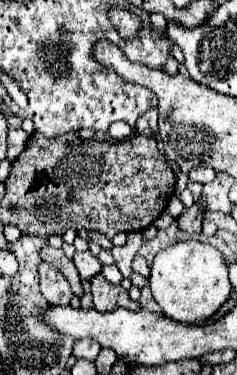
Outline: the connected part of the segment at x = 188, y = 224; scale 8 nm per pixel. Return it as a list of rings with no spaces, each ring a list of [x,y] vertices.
[[[196,201],[190,209],[184,209],[182,217],[176,219],[184,235],[196,235],[202,231],[202,211],[204,211],[202,201]]]

